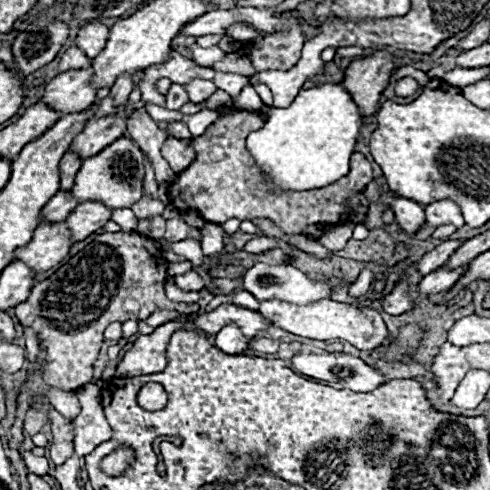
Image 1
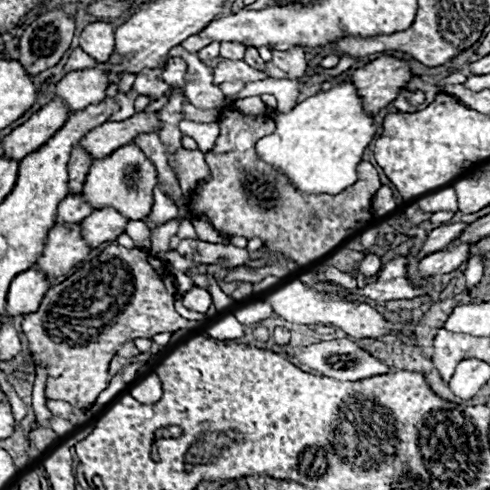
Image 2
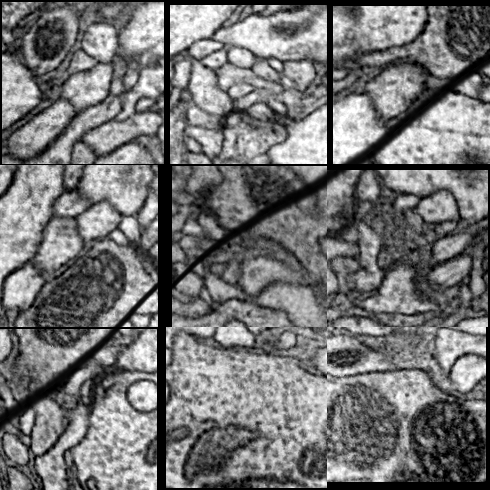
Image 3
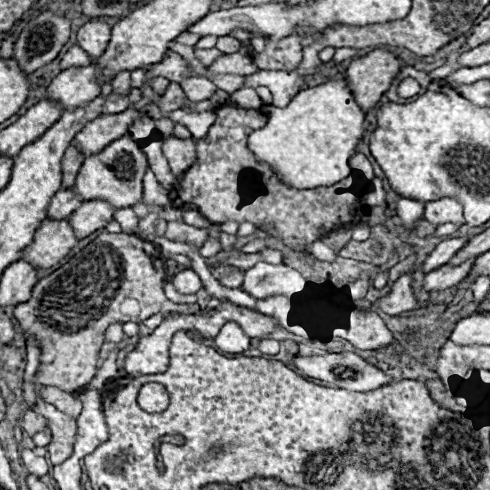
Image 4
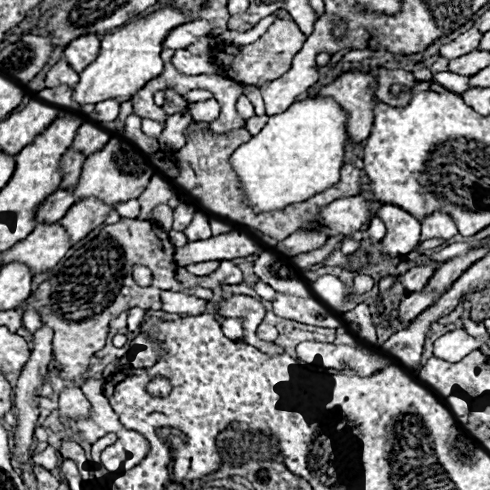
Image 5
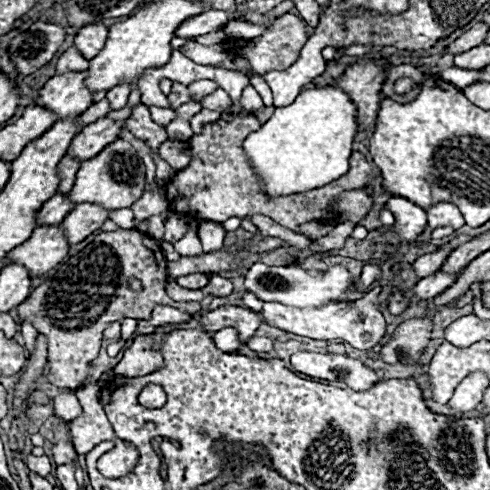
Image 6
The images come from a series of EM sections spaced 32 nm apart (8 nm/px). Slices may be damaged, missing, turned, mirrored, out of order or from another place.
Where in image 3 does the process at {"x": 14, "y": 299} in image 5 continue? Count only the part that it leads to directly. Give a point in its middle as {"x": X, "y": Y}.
{"x": 19, "y": 294}

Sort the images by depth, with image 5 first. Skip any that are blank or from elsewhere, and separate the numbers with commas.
5, 6, 1, 4, 2, 3

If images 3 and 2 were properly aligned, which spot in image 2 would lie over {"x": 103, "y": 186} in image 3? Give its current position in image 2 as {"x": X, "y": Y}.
{"x": 111, "y": 189}

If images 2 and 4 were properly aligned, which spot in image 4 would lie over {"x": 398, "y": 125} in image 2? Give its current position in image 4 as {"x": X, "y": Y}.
{"x": 392, "y": 117}

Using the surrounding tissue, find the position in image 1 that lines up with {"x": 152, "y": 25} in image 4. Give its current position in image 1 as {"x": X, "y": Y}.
{"x": 152, "y": 25}

